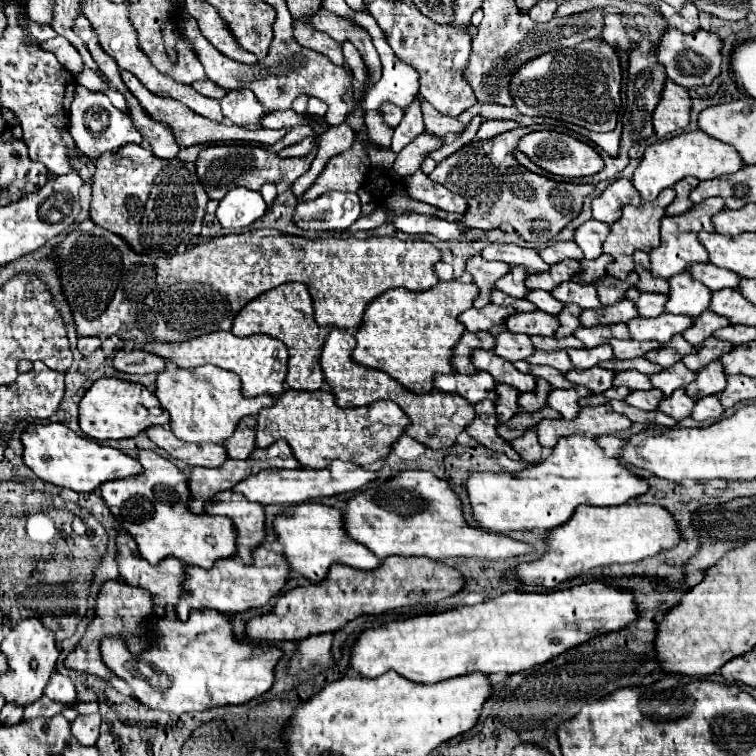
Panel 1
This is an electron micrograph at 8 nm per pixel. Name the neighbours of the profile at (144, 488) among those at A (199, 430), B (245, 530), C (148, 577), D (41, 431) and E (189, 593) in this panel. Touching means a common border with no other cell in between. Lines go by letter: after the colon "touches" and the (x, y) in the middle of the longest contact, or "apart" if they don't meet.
A: apart
B: touches (232, 522)
C: touches (144, 556)
D: touches (125, 478)
E: touches (212, 565)

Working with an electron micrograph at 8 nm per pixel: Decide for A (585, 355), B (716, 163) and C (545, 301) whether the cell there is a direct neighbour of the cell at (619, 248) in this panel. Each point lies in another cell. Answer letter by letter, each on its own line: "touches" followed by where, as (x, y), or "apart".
A: apart
B: touches (658, 195)
C: apart

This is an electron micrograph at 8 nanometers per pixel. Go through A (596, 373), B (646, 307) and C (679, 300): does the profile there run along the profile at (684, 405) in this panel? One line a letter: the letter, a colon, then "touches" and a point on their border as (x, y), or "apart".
A: apart
B: apart
C: apart

